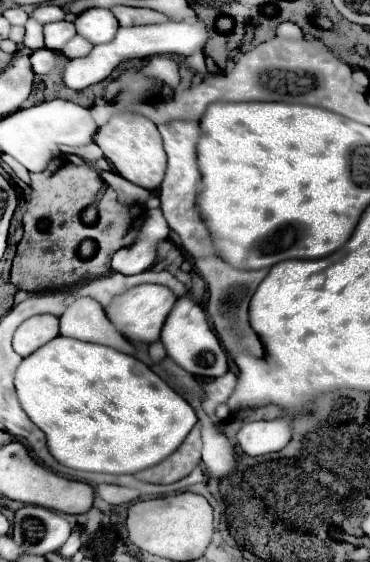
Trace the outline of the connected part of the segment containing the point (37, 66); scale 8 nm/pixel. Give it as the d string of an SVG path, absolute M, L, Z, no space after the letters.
M42 48L42 50L32 52L30 62L32 62L32 68L34 68L36 74L50 74L56 66L56 56L54 56L52 50Z

